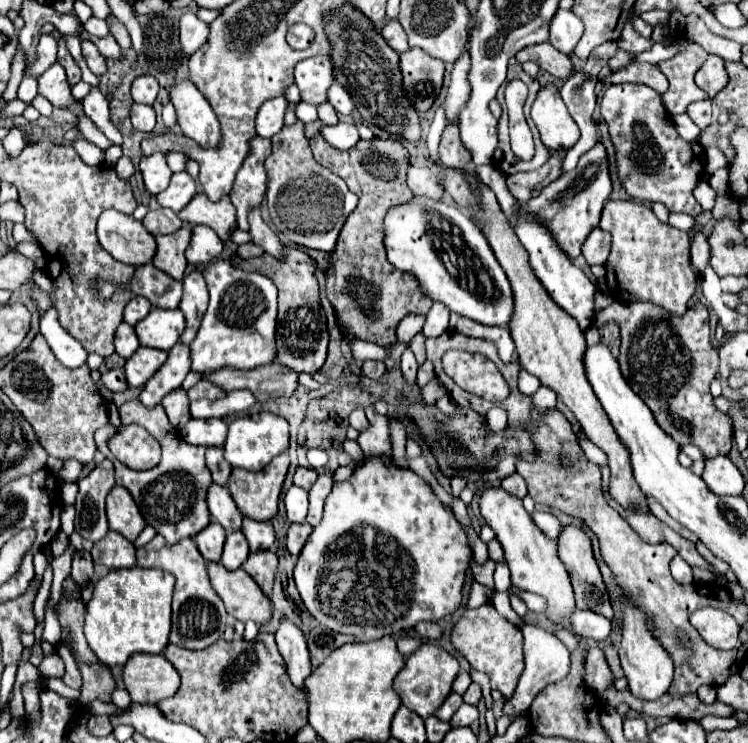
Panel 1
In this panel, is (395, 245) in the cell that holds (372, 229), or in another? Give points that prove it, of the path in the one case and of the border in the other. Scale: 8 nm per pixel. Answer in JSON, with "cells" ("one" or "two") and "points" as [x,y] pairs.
{"cells":"two","points":[[413,195],[408,201],[391,207],[388,210],[383,221],[384,246],[387,259],[400,272],[414,275],[422,293]]}

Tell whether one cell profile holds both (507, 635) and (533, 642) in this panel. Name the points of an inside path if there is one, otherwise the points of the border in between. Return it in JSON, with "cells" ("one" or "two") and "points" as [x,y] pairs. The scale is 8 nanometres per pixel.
{"cells":"two","points":[[506,700],[513,695],[513,691],[516,691],[517,681],[519,681],[525,668],[525,658],[523,655],[524,637],[521,629]]}

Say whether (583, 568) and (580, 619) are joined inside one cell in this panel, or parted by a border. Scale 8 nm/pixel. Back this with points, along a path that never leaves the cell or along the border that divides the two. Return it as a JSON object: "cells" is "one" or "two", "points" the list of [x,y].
{"cells":"two","points":[[575,607],[582,610],[591,610],[592,612],[596,612],[596,614],[601,614],[602,616],[605,616],[606,618],[609,618],[612,621]]}

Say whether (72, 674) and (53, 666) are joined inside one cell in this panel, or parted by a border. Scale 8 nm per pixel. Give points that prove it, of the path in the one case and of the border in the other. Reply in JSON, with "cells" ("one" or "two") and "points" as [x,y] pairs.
{"cells":"two","points":[[57,651],[59,652],[59,655],[65,662],[65,674],[62,678]]}

